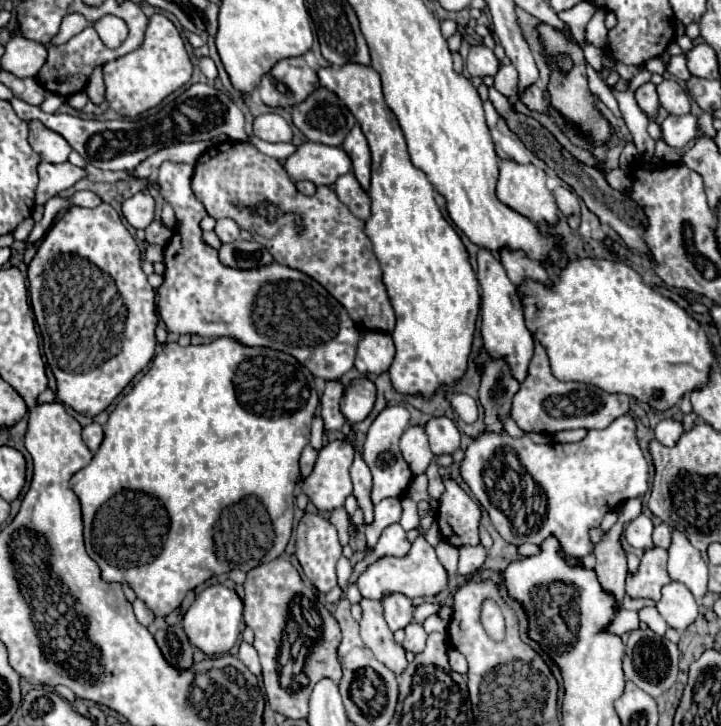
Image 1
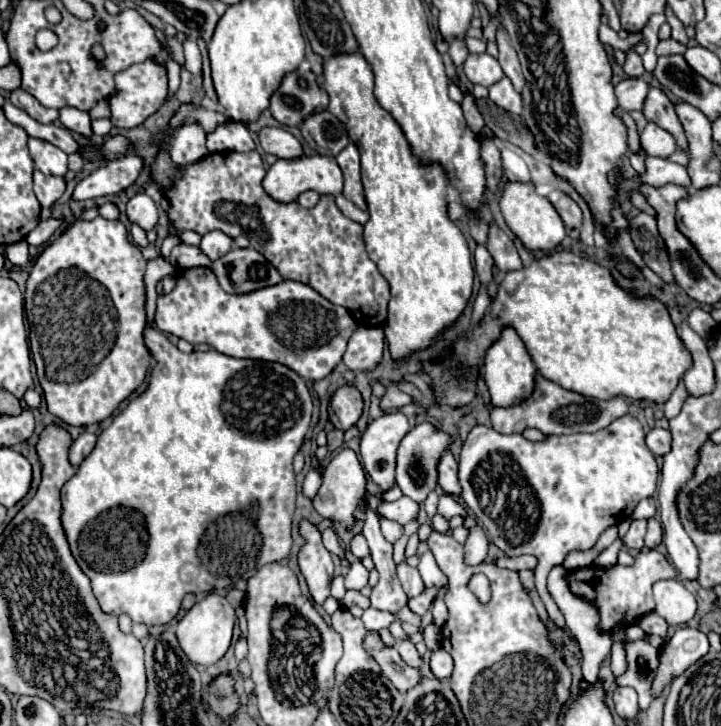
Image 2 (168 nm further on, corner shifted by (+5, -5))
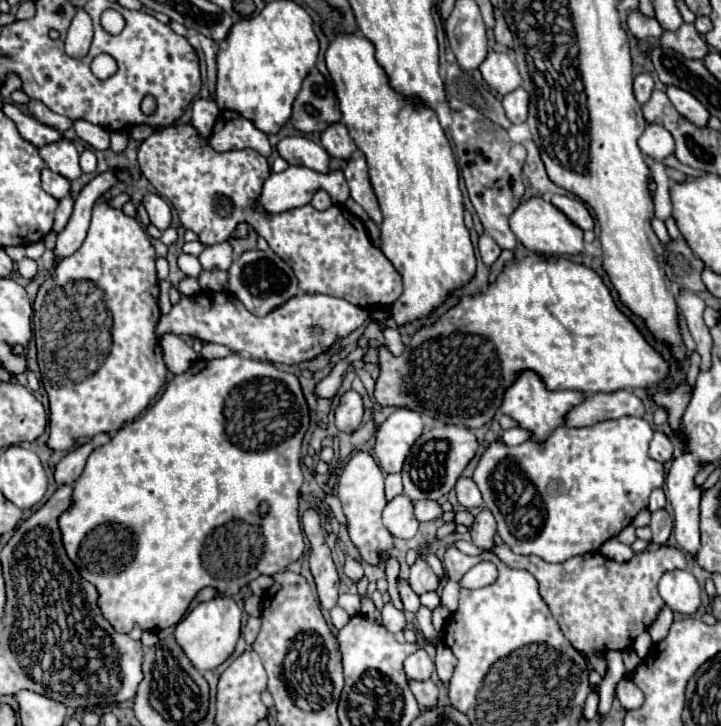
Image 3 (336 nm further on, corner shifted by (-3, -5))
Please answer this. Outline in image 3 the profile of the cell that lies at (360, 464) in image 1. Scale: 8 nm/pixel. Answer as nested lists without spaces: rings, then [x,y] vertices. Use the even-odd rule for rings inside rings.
[[[398,579],[398,593],[400,593],[400,599],[402,599],[402,603],[404,603],[404,609],[416,613],[418,607],[420,607],[420,599],[418,599],[418,595],[412,591],[412,587],[408,585],[406,579]]]

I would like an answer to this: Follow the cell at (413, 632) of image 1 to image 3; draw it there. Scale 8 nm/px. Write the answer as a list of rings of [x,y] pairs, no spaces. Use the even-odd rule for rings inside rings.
[[[418,647],[416,653],[406,657],[404,671],[412,679],[428,679],[434,671],[434,661],[428,657],[428,653],[422,647]]]

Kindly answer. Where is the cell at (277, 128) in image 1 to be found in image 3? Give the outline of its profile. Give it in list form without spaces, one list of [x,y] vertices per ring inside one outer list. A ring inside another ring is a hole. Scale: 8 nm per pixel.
[[[284,137],[276,149],[278,149],[280,157],[286,159],[290,165],[304,165],[318,173],[330,171],[330,167],[328,167],[330,155],[324,151],[322,145],[318,145],[306,137]]]

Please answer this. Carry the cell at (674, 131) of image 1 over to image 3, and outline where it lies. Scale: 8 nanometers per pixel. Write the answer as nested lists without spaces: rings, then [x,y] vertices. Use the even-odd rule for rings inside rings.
[[[646,125],[646,131],[638,139],[638,147],[642,149],[644,155],[648,155],[656,161],[664,161],[668,155],[674,153],[676,143],[674,143],[674,137],[664,127]]]

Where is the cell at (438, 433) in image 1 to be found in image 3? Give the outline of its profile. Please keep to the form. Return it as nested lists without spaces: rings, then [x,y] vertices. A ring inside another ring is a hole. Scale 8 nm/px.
[[[458,477],[454,489],[456,489],[458,501],[460,501],[464,507],[468,507],[468,509],[472,509],[472,507],[482,507],[482,495],[480,495],[480,491],[478,491],[478,487],[476,487],[476,483],[474,483],[472,479],[468,479],[468,477]]]

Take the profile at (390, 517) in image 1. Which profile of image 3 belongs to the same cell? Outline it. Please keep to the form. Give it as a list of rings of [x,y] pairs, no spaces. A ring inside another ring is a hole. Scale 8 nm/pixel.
[[[414,501],[414,517],[420,521],[420,523],[426,523],[426,521],[432,521],[436,517],[442,515],[442,509],[436,501]]]

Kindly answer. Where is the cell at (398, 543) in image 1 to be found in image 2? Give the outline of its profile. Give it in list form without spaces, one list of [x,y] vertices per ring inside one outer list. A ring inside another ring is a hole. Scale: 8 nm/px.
[[[378,515],[378,519],[380,519],[382,533],[384,533],[384,537],[386,537],[390,543],[396,543],[396,541],[398,541],[398,539],[404,535],[404,527],[402,527],[400,523],[390,521],[390,519],[384,519],[382,515]]]

